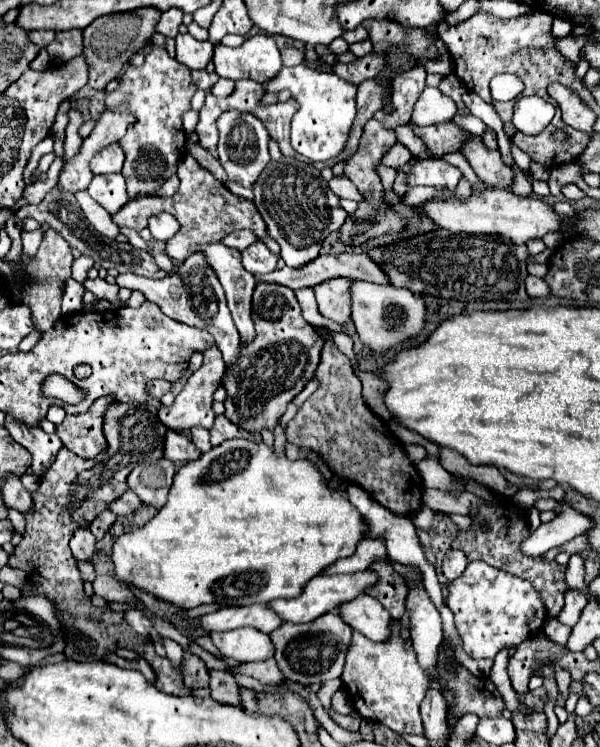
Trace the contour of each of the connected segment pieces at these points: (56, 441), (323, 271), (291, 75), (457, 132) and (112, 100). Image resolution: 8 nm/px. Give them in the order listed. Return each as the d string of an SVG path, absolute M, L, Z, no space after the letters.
M10 416L4 420L4 428L10 432L10 436L22 444L32 454L32 474L42 478L46 474L46 468L56 460L58 450L62 448L62 442L56 434L46 434L40 428L30 428L26 424L14 424Z
M320 254L318 260L294 270L284 266L282 270L274 270L266 276L254 276L256 282L274 282L274 284L282 284L286 288L292 290L300 290L300 288L314 288L326 280L332 278L348 278L348 280L364 280L364 282L374 282L374 284L390 284L386 282L386 276L382 272L382 268L378 268L378 264L374 264L374 260L370 260L368 254Z
M306 64L294 68L282 68L276 78L262 84L266 92L290 90L290 94L300 102L300 110L292 118L292 148L312 162L326 162L336 158L346 142L356 116L356 86L338 78L336 74L326 74L308 68Z
M410 122L410 128L414 130L414 134L418 138L422 138L422 142L432 158L442 158L444 154L450 154L450 152L462 152L462 146L470 136L462 126L458 126L454 122L450 122L450 126L432 124L432 126L424 126L424 128L414 126Z
M152 44L152 52L146 54L142 68L130 68L120 76L120 86L105 96L105 105L128 106L136 122L128 128L126 136L118 142L126 154L122 174L126 178L128 194L134 200L138 192L152 194L176 174L176 164L186 146L186 134L182 128L182 114L190 110L190 98L198 88L190 78L190 70L170 58L170 54Z

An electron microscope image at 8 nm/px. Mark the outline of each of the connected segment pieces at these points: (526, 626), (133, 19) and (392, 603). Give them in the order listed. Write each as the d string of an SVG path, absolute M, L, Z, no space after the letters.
M470 562L468 568L464 570L464 574L460 578L456 578L454 582L450 582L448 590L450 590L448 608L454 612L456 630L462 636L464 650L470 658L494 658L504 648L516 648L520 642L540 634L548 620L546 606L542 604L542 598L538 596L538 592L534 590L534 586L528 580L508 574L504 570L492 568L486 562Z
M138 8L134 12L122 12L114 16L100 16L100 20L94 20L90 26L82 30L84 36L84 60L88 64L88 84L94 90L104 90L106 84L114 78L118 78L128 60L136 54L138 48L144 48L160 20L160 12L156 8Z
M378 560L370 566L372 570L378 572L380 580L376 586L368 590L370 596L374 596L380 604L386 606L386 610L392 614L394 620L398 620L404 614L404 604L406 604L407 586L404 578L394 572L390 562Z

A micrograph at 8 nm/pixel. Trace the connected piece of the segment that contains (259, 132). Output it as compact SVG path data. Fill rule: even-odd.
M228 110L218 118L218 160L222 164L222 168L226 170L228 178L234 182L240 182L242 186L250 188L256 178L260 176L260 172L266 168L266 164L270 162L270 154L268 154L268 130L264 128L264 124L248 114L248 112L238 112L238 110Z

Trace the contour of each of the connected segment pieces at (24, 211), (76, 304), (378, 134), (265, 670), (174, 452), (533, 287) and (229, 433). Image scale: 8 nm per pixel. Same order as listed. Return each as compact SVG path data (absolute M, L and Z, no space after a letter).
M54 186L46 196L44 200L38 204L38 206L24 206L20 208L18 212L18 218L34 218L38 220L40 224L50 224L50 228L54 228L58 234L64 236L64 240L74 248L78 250L80 254L86 254L90 256L96 264L100 264L104 270L116 270L116 272L134 272L134 274L140 274L140 276L146 276L146 278L166 278L166 276L172 276L176 270L178 270L178 264L174 264L172 270L162 270L156 266L154 258L146 252L146 250L138 250L134 246L130 246L128 242L116 242L116 240L110 240L106 236L102 236L88 220L86 216L82 216L82 210L78 208L78 202L74 200L74 194L72 192L62 192L58 186Z
M68 278L64 282L64 294L62 294L62 314L72 314L82 310L82 294L84 286L76 282L74 278Z
M375 119L369 120L363 127L362 140L360 140L360 148L358 152L346 162L344 166L344 176L348 176L356 188L360 190L360 194L364 196L364 202L358 204L356 212L350 214L346 218L346 222L340 228L340 242L346 246L360 246L372 238L378 238L382 234L390 234L390 232L402 232L406 228L406 220L392 210L392 206L388 206L388 202L384 200L384 188L380 184L380 176L376 172L382 156L396 144L396 134L392 130L384 130L382 124Z
M270 658L270 660L264 660L264 662L248 662L248 664L240 664L238 668L234 668L236 672L242 672L242 674L248 674L248 676L254 676L256 680L260 680L262 684L278 684L284 676L280 672L280 668L276 666L276 660Z
M168 430L166 434L166 446L164 446L164 458L172 462L192 462L200 458L200 452L194 448L192 440L180 432Z
M536 276L526 278L526 290L528 290L530 298L546 298L550 294L548 284L542 278L536 278Z
M216 416L216 420L214 420L214 426L212 426L212 430L210 430L210 444L212 446L218 446L218 444L222 444L224 440L230 440L230 438L250 438L250 440L260 440L260 436L256 434L250 434L250 432L246 432L246 430L238 430L238 426L236 424L232 424L226 416Z

